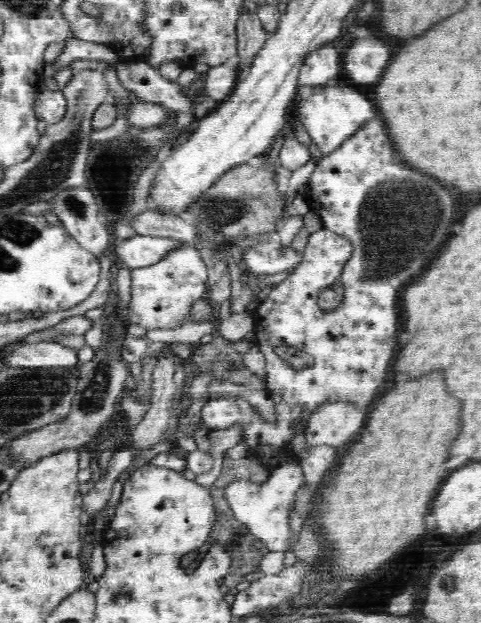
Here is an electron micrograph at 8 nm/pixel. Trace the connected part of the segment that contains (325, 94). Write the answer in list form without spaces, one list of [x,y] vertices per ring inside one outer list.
[[[337,81],[325,86],[317,86],[307,99],[300,99],[297,105],[299,121],[311,137],[311,141],[319,147],[322,155],[334,152],[346,139],[357,133],[363,125],[378,117],[378,106],[371,97],[365,97],[357,89],[337,87]]]

